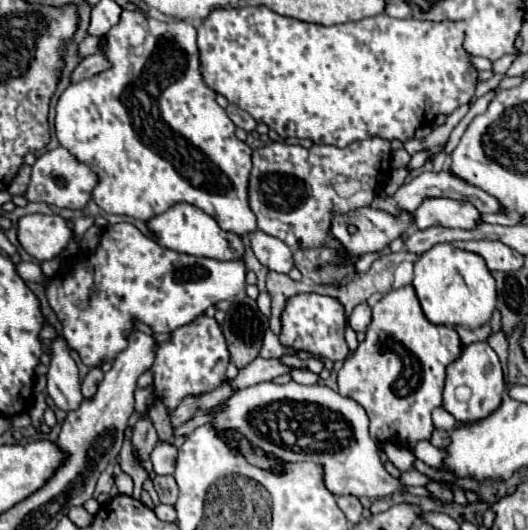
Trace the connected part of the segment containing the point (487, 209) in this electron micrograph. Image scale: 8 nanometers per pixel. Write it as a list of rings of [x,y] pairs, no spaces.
[[[424,171],[412,181],[404,183],[392,199],[396,201],[398,211],[414,213],[424,197],[450,197],[456,201],[468,201],[482,213],[500,213],[500,203],[492,195],[474,185],[468,185],[450,171]]]

